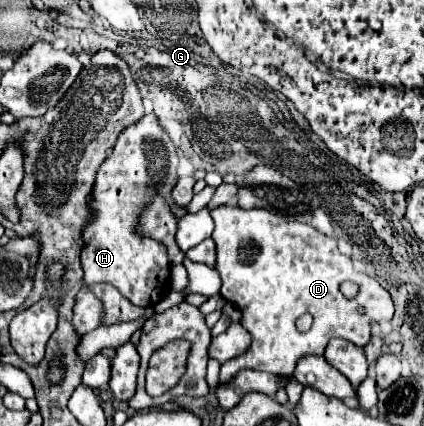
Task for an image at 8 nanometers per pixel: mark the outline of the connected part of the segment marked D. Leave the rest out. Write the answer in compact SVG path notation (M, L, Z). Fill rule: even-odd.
M221 205L221 207L217 207L217 209L211 211L211 217L213 217L213 221L215 221L213 241L215 241L215 245L217 245L217 265L215 265L215 269L219 271L221 281L223 281L221 295L223 295L227 301L233 301L233 303L241 309L241 313L243 313L241 325L243 325L243 327L251 333L251 337L253 337L251 347L249 347L249 351L247 351L245 355L235 357L235 359L231 359L231 361L227 361L227 363L221 365L221 379L219 379L221 383L231 381L233 375L237 373L237 369L257 369L257 371L267 371L267 373L273 373L273 375L279 375L279 377L291 377L293 371L295 371L297 361L299 361L301 357L305 357L305 355L323 355L323 351L325 351L329 339L341 337L341 339L347 339L347 341L355 343L357 347L363 347L363 345L369 341L369 337L371 337L369 323L371 323L371 321L390 321L391 317L393 317L393 301L391 301L391 295L389 295L375 279L371 279L369 275L357 273L357 271L353 269L351 257L347 257L347 255L343 255L343 253L339 251L337 241L331 239L331 237L327 237L327 235L323 235L323 233L319 233L315 227L285 217L285 229L281 229L281 215L275 215L275 213L267 211L267 209L241 209L241 207L237 207L237 205ZM347 279L351 279L353 283L359 285L359 293L357 293L353 299L347 299L347 297L339 291L339 285L341 285L343 281L347 281ZM359 307L364 308L364 314L359 315L359 311L357 311ZM303 313L311 313L311 315L313 315L313 327L311 327L307 333L299 333L299 331L295 329L295 321L297 321L297 317L303 315Z

